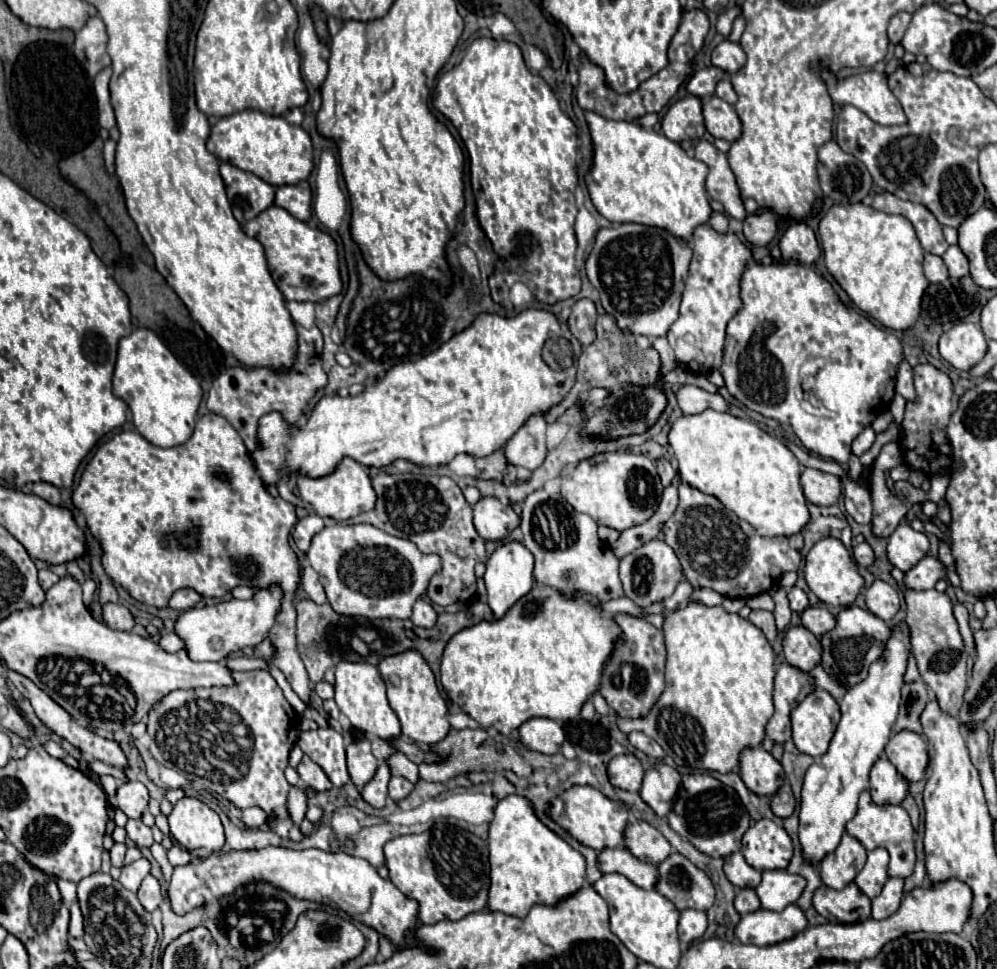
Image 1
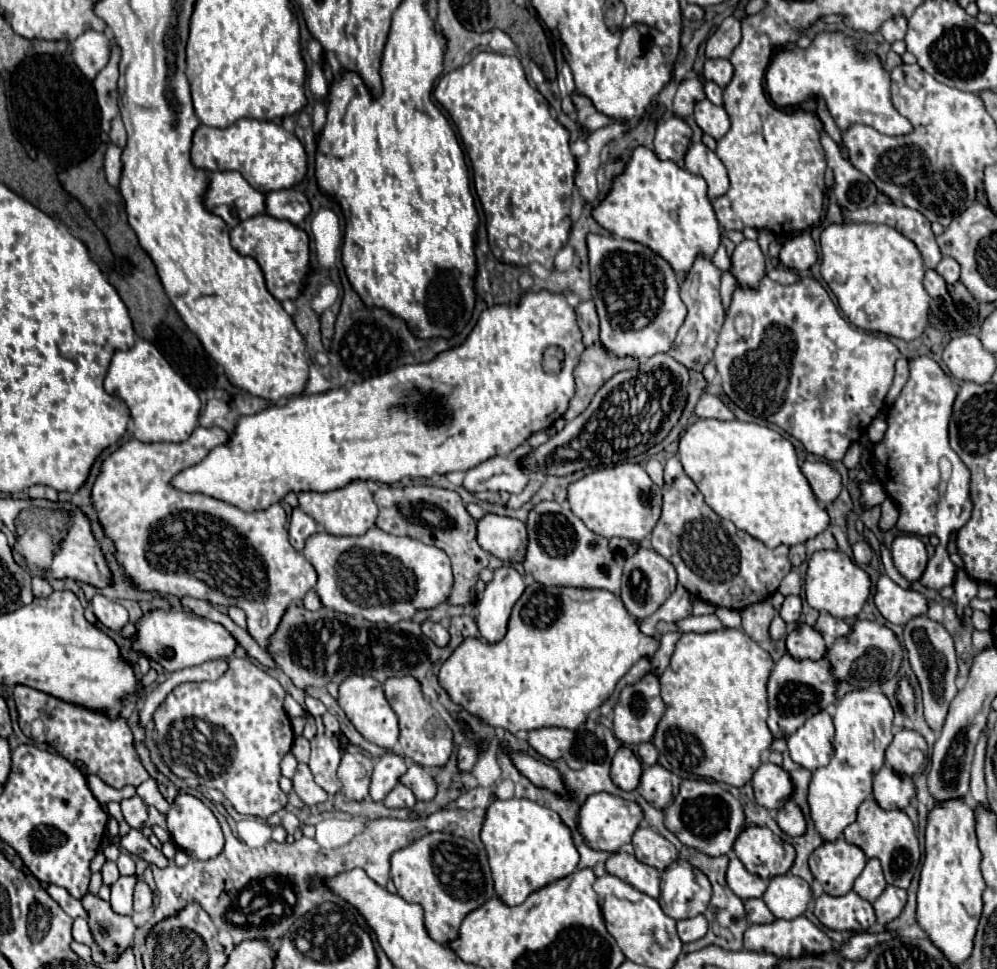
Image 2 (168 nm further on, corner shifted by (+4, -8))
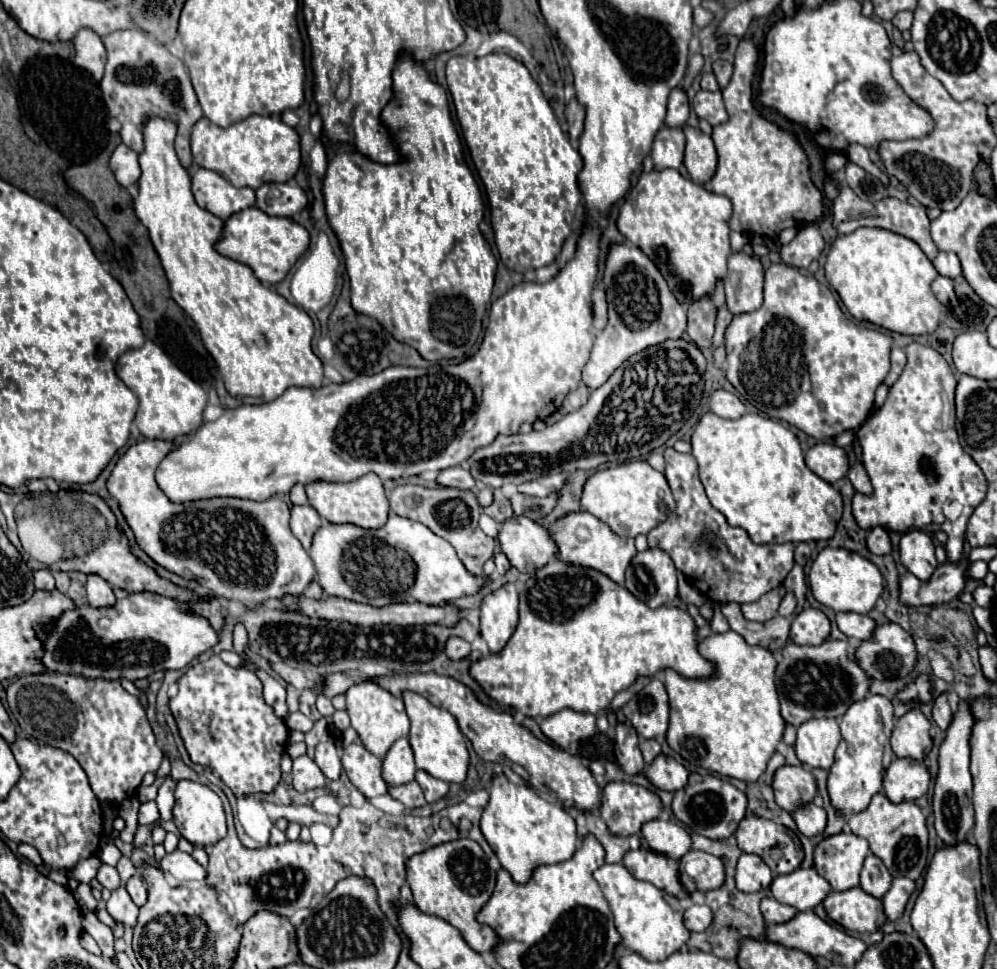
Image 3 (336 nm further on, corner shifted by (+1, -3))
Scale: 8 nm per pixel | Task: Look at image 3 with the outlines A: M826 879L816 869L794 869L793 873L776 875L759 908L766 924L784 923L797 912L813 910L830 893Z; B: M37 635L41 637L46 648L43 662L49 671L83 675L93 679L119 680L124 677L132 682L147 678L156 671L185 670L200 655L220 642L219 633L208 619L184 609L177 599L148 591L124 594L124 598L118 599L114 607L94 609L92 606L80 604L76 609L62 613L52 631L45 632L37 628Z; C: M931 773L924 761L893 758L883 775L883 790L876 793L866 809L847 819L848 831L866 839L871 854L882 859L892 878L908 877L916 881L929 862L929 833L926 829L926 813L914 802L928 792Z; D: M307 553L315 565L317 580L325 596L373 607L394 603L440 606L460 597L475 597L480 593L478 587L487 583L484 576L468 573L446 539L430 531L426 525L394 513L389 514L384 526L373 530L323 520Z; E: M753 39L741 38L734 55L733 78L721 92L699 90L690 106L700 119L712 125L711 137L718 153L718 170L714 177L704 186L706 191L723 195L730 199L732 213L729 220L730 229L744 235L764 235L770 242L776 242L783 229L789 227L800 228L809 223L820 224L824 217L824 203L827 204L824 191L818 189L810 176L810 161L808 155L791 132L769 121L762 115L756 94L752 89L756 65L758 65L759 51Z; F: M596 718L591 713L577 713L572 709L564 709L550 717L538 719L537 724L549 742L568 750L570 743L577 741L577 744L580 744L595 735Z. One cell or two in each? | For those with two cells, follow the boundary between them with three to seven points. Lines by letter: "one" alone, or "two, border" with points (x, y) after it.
A: two, border (766, 894), (773, 896), (783, 904), (789, 904), (797, 911)
B: one
C: two, border (882, 790), (885, 796), (893, 802), (902, 802), (904, 800), (913, 802)
D: one
E: two, border (721, 92), (723, 105), (728, 117), (726, 122), (716, 124), (713, 127)
F: one

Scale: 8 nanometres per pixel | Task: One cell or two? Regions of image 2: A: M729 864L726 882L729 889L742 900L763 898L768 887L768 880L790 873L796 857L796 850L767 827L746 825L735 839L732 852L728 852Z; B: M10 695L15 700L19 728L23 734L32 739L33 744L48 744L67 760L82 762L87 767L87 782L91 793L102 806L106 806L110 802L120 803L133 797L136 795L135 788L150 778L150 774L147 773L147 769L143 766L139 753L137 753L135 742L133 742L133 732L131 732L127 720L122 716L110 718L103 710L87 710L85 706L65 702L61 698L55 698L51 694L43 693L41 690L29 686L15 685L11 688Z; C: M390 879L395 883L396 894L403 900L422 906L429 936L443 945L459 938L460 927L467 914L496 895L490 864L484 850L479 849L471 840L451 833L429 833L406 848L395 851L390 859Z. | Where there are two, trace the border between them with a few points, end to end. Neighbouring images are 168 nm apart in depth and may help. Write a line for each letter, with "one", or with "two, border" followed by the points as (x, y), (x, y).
A: two, border (732, 850), (736, 857), (752, 873), (756, 873), (767, 881)
B: two, border (88, 775), (94, 774), (115, 788), (128, 784), (132, 784), (135, 787)
C: one

